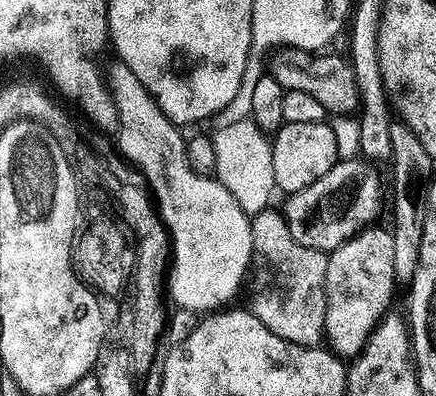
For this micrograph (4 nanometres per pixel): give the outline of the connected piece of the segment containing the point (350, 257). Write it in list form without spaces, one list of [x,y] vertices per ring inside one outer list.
[[[376,226],[365,227],[363,231],[345,241],[341,247],[336,248],[328,255],[326,285],[324,286],[326,289],[326,325],[324,331],[327,346],[341,357],[359,355],[378,321],[382,316],[387,315],[393,306],[392,290],[398,286],[398,280],[394,273],[394,237],[387,226],[385,228]]]

